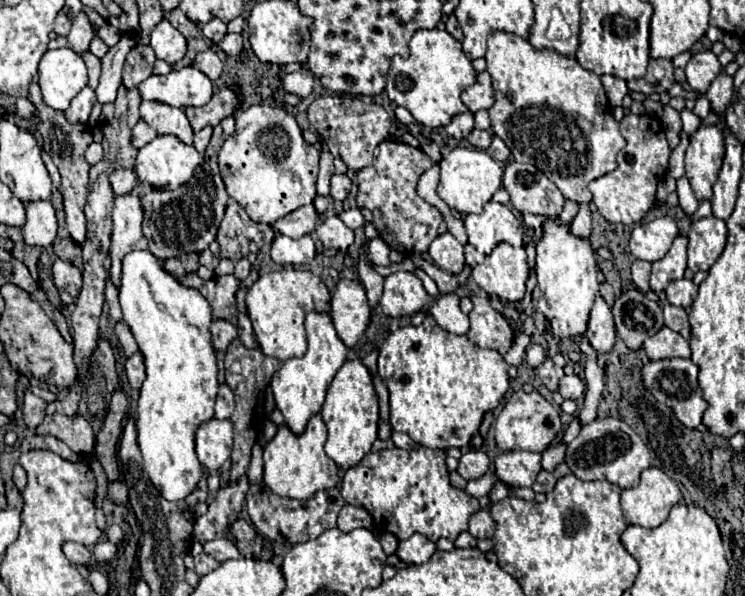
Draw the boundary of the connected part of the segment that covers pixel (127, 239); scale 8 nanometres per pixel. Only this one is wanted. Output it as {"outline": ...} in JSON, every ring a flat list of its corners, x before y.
{"outline":[[134,192,114,198,114,232,112,232,112,268,110,280,120,286,120,262,132,250,148,250,148,240,142,234,142,206]]}

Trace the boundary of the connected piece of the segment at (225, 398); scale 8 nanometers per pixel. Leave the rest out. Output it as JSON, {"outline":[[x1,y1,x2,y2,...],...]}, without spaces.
{"outline":[[222,384,220,390,218,390,214,418,216,420,228,420,232,416,232,412,234,412,234,394,226,384]]}

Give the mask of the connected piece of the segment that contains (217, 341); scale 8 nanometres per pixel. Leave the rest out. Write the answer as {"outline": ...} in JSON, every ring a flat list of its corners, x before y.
{"outline":[[214,320,214,350,226,350,228,344,238,336,238,328,226,320]]}

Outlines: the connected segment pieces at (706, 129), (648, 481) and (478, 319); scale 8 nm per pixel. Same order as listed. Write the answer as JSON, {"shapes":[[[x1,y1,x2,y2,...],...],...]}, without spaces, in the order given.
{"shapes":[[[700,124,700,128,690,136,690,146,686,150,686,178,690,180,698,200,710,198,712,184,716,182,716,176,722,166,722,158,724,158,724,132,720,130,720,126]],[[648,468,640,476,640,484,622,490,622,512,628,524,656,528,674,504,682,500,682,492,662,470]],[[474,296,472,298,472,312,470,312,470,332,468,332,468,338,478,344,480,348,496,348,498,352,508,352,512,342,514,342,514,330,510,328,510,324,504,320,504,316,492,308,490,300,488,298,480,298,480,296]]]}

